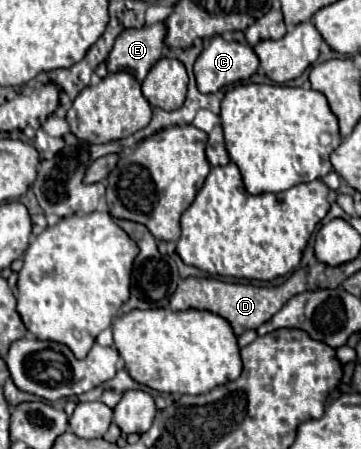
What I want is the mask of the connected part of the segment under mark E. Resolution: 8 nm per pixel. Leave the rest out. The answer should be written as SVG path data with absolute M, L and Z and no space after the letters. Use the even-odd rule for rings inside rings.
M162 22L144 26L140 30L124 30L106 60L110 72L126 70L134 74L140 82L146 78L148 70L162 58L166 38L166 26Z

